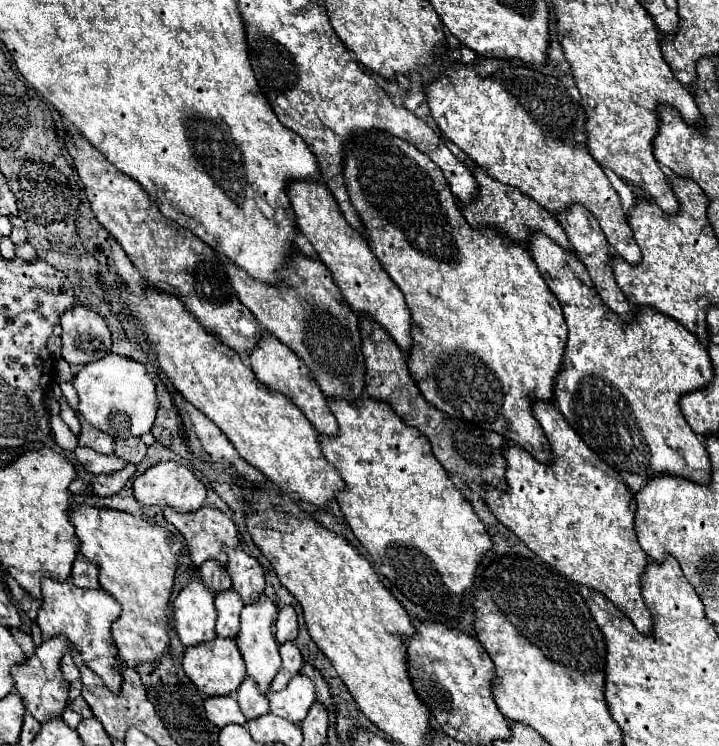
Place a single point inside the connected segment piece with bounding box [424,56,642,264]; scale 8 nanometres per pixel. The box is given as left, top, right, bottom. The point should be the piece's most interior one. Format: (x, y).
(521, 126)

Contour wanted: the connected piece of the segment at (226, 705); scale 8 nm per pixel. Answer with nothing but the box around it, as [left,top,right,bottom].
[204,696,246,726]

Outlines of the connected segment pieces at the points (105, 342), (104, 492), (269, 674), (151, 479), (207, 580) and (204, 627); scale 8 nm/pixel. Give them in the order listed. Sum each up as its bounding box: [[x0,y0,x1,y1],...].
[[60,306,110,366],[90,464,136,496],[236,596,280,694],[132,462,206,512],[200,560,230,594],[172,582,216,648]]

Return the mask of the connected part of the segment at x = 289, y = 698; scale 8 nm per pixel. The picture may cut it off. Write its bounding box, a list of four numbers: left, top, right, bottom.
[268,674,316,724]

